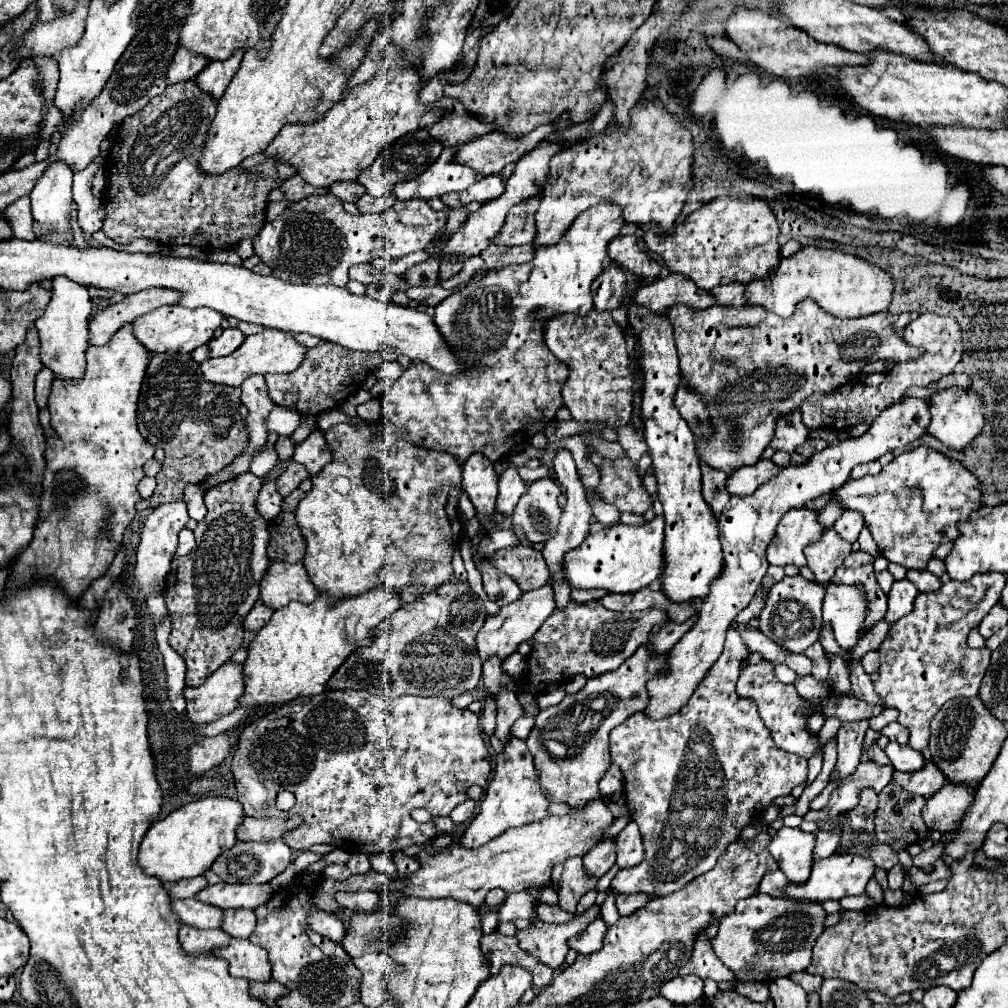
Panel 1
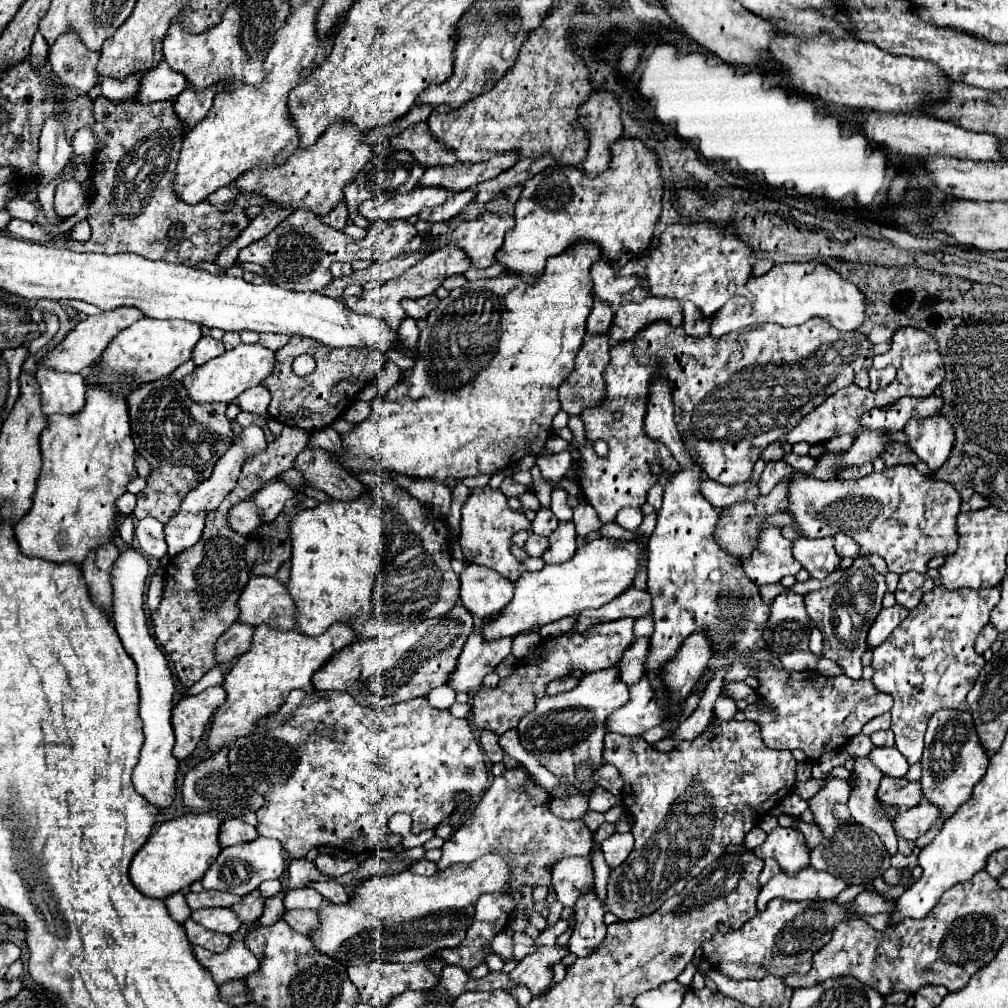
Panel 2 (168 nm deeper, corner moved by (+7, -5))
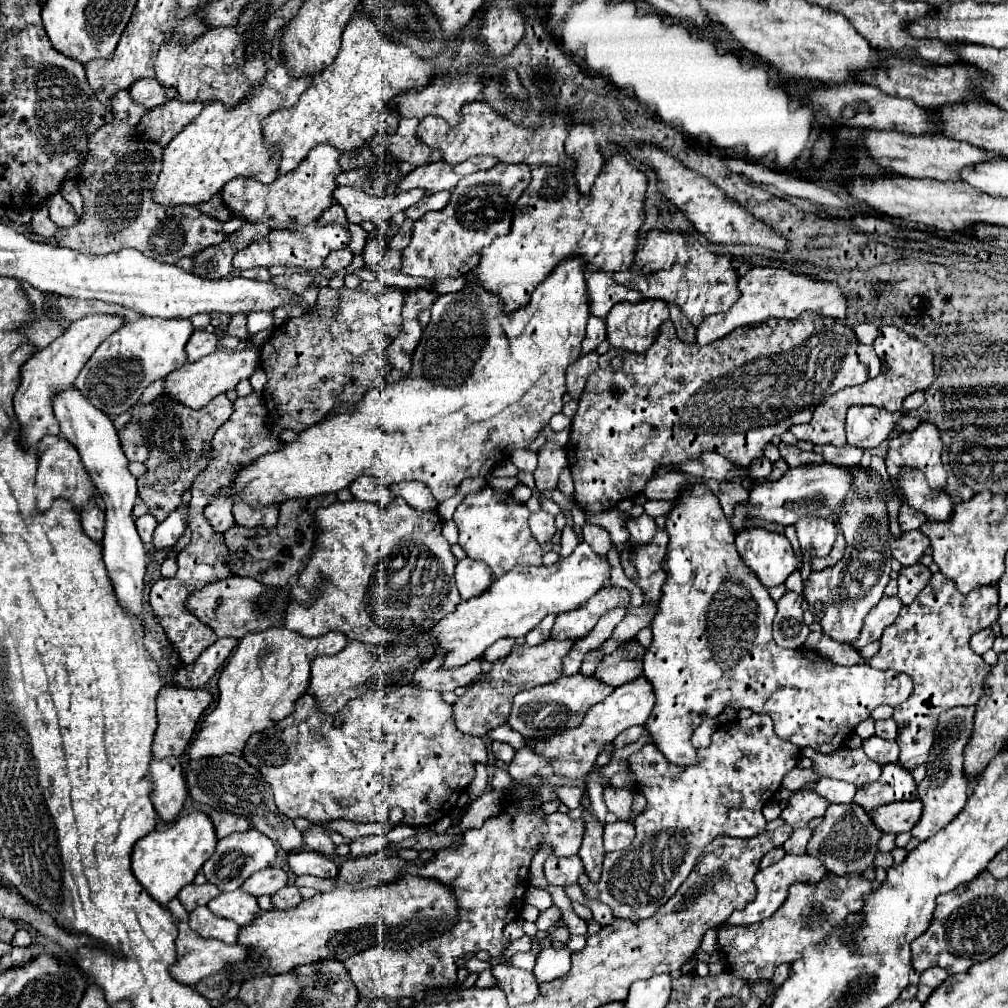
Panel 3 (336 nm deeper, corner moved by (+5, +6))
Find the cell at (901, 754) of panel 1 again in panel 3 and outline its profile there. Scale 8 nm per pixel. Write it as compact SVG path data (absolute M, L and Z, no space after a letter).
M872 736L872 738L864 740L862 748L864 748L868 758L872 758L874 762L880 762L882 766L888 762L898 762L900 748L894 740L882 740L878 736Z

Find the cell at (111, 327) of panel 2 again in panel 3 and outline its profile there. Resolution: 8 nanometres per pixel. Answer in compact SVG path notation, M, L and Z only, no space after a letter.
M92 314L72 322L62 336L58 336L50 346L38 350L32 358L28 358L22 366L22 382L18 392L14 394L14 414L20 422L20 444L24 450L36 452L38 442L44 434L58 434L60 426L50 410L50 394L58 390L58 386L70 386L76 376L80 374L82 366L94 354L94 350L112 334L116 332L126 320L118 314Z

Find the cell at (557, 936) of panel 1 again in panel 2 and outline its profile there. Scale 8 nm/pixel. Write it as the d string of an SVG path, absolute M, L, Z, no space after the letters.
M542 945L534 953L526 955L514 971L510 971L510 979L522 987L528 987L534 997L542 995L552 985L552 965L558 963L568 953L566 947L548 947Z

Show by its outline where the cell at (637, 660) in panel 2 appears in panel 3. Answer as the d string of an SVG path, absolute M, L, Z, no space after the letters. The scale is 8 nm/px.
M630 640L622 644L614 654L606 656L594 676L610 686L622 686L642 674L642 654L644 646L640 646L638 640Z

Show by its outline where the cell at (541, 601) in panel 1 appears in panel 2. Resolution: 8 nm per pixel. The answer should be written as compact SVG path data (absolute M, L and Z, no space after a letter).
M478 625L472 631L472 635L468 637L468 641L462 647L462 653L458 657L456 669L452 671L452 677L448 677L448 681L446 681L454 691L474 693L476 689L482 687L484 675L492 673L494 667L510 655L510 649L512 649L510 637L486 643L482 639L480 627L482 625Z

